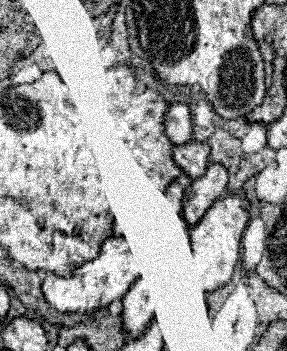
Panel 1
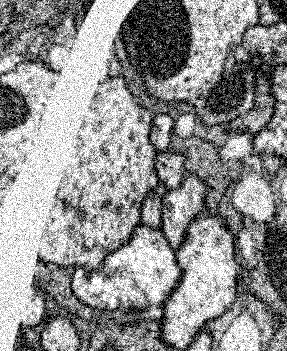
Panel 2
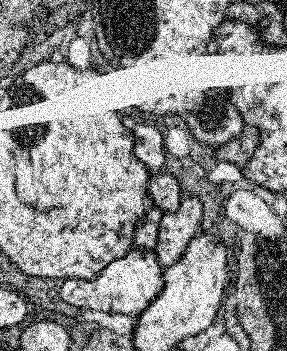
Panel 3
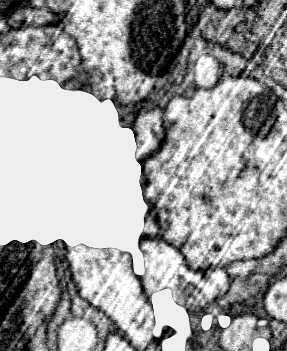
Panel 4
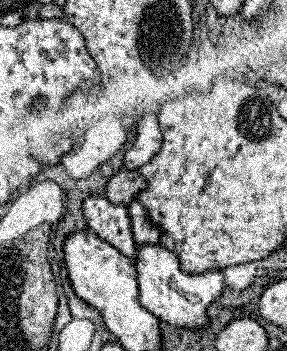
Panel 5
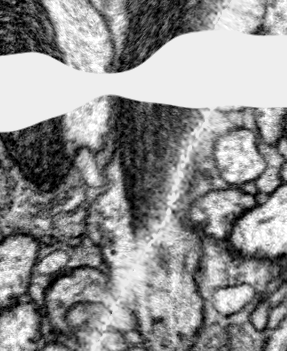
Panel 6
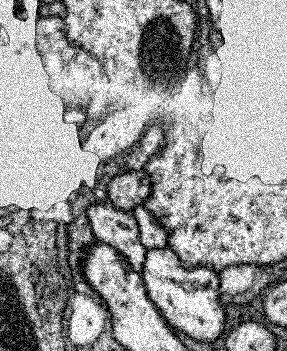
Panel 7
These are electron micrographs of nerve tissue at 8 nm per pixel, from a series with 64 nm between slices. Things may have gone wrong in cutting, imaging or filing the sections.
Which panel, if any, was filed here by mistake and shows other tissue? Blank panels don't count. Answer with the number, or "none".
6

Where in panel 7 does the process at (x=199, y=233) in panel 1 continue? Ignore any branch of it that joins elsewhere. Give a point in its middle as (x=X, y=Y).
(x=138, y=328)

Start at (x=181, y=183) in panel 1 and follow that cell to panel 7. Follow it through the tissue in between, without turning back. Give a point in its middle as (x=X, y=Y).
(x=153, y=236)

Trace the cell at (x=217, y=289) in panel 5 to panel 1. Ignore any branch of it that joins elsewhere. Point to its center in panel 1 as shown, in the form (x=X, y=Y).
(x=100, y=281)

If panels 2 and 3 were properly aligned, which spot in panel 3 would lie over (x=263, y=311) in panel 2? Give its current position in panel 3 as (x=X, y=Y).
(x=247, y=322)

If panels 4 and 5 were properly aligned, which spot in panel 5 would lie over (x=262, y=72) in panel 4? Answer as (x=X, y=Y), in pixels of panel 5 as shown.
(x=254, y=72)

